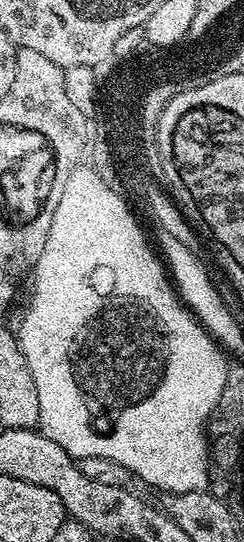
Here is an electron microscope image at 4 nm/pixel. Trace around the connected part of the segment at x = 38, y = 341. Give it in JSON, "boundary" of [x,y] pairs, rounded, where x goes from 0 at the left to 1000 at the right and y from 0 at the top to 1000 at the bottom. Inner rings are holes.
{"boundary":[[[352,308],[316,310],[262,341],[262,360],[246,365],[246,380],[230,380],[180,469],[164,469],[131,496],[139,541],[123,546],[123,563],[90,583],[90,600],[66,605],[74,635],[115,668],[115,683],[131,683],[131,705],[148,705],[148,734],[164,734],[156,790],[172,803],[213,808],[230,823],[262,823],[283,841],[443,845],[549,871],[570,887],[648,900],[652,910],[832,904],[852,893],[852,777],[918,720],[934,666],[910,659],[914,644],[873,620],[750,559],[652,467],[615,459],[578,417],[549,408],[529,380],[508,373],[516,369],[430,339],[414,315],[381,317]]]}

